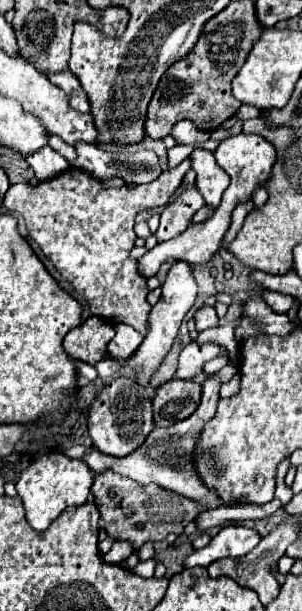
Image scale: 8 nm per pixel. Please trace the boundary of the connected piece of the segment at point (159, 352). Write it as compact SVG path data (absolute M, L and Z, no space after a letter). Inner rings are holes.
M184 261L174 263L172 269L170 269L170 273L168 273L168 277L166 277L166 281L164 281L164 285L162 285L162 297L160 297L160 301L150 311L150 317L148 317L148 333L146 333L142 345L126 361L114 359L112 355L106 355L106 359L120 363L120 367L132 367L136 371L136 381L140 385L148 387L152 375L158 371L158 367L162 365L162 361L170 353L170 347L172 347L172 343L174 343L174 339L178 335L178 329L182 325L182 319L184 319L186 311L194 305L196 293L198 293L198 289L196 289L196 281L194 281L194 277L190 273L190 265L184 263Z

